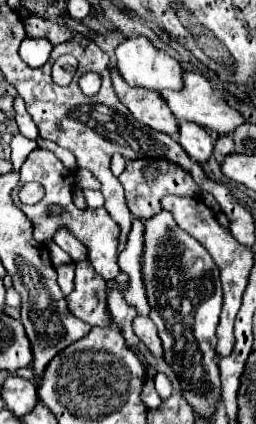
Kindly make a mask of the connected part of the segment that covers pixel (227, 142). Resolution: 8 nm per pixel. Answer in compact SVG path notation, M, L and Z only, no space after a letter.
M220 136L216 142L214 142L214 154L216 156L228 156L234 152L234 142L230 136Z

